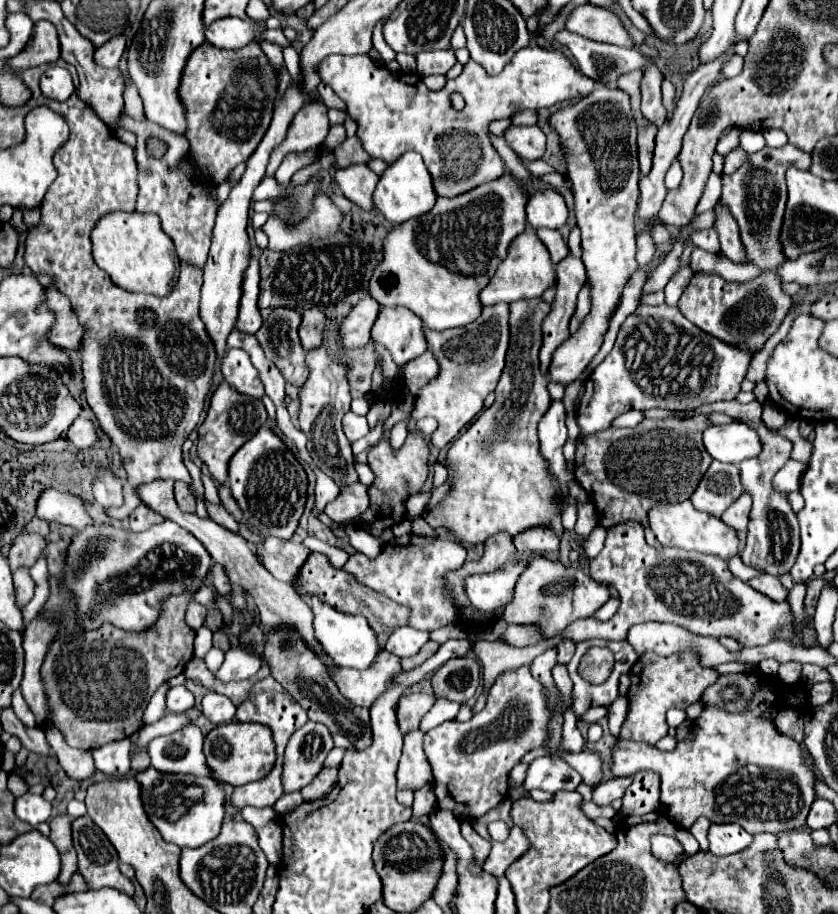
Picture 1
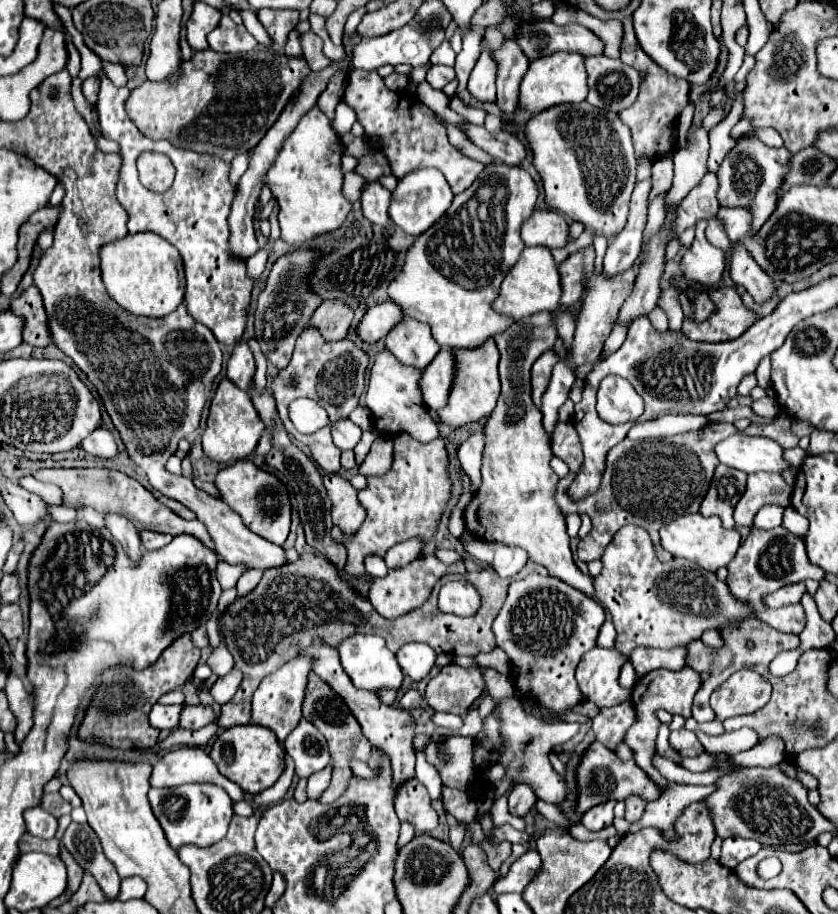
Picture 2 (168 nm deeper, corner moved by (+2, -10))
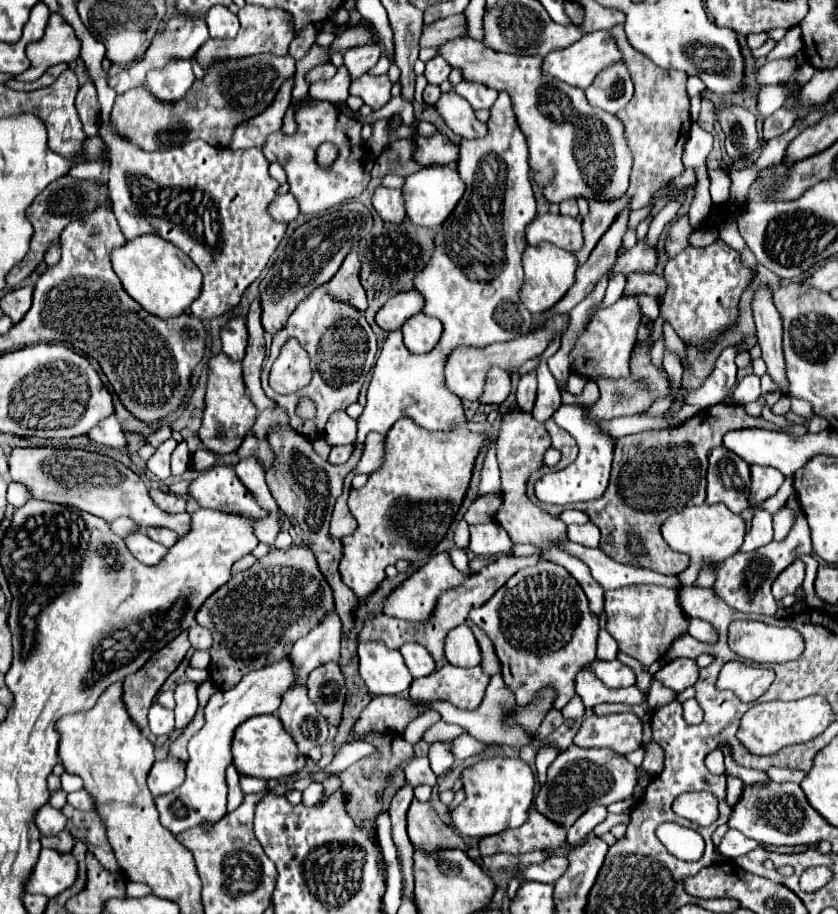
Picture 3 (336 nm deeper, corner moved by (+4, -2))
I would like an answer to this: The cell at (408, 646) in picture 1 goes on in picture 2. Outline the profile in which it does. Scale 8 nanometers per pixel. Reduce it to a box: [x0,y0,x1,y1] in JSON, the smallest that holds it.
[396,642,436,682]

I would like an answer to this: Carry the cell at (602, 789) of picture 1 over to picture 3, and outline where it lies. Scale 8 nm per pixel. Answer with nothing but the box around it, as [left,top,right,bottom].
[566,806,608,848]

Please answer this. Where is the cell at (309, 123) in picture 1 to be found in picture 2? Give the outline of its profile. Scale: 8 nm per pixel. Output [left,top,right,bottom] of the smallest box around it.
[266,106,352,248]

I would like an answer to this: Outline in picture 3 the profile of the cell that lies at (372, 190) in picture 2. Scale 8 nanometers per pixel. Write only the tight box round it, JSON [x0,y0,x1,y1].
[372,186,406,222]

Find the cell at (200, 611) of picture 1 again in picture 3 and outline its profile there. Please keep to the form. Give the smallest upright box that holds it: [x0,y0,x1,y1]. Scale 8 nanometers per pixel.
[190,624,212,650]

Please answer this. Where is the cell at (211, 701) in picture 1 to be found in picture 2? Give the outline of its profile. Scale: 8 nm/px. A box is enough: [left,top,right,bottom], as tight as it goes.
[178,706,214,730]

